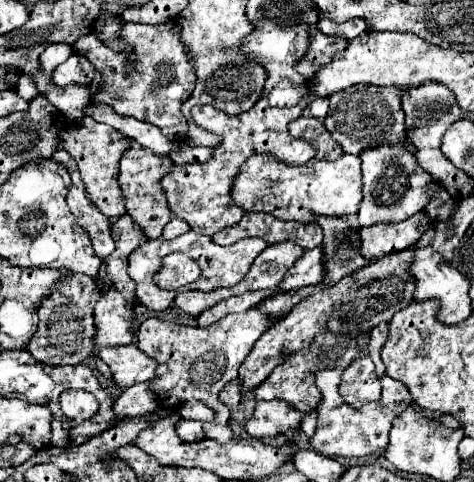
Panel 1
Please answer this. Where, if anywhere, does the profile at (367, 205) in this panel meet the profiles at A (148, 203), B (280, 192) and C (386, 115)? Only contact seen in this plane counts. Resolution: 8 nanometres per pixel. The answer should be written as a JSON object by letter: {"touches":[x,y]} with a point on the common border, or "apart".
{"A":"apart","B":{"touches":[362,183]},"C":{"touches":[388,145]}}

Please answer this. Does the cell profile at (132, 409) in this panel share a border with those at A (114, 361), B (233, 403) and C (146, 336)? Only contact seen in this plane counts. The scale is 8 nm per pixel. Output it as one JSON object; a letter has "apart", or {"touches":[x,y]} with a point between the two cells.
{"A":{"touches":[134,384]},"B":"apart","C":{"touches":[153,394]}}

